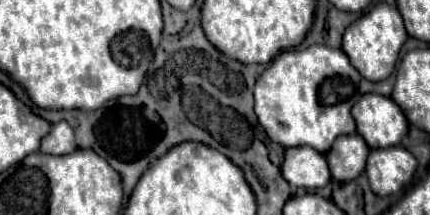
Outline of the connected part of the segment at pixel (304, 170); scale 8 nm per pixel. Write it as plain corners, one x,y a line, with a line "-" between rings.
311,147
287,149
281,171
289,185
299,189
319,189
331,181
325,155

